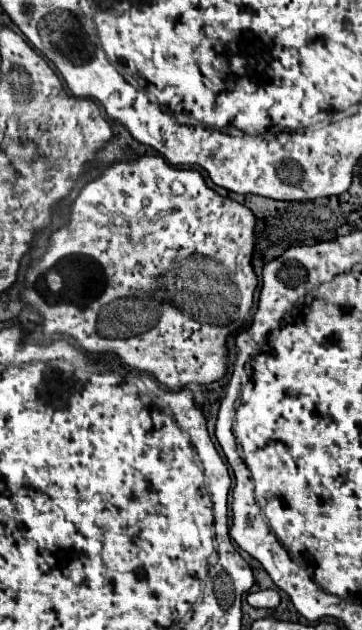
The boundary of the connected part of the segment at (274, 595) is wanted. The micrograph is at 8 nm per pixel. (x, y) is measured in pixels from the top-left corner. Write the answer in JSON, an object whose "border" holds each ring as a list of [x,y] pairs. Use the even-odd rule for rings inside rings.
{"border":[[[264,589],[264,591],[256,591],[256,593],[248,593],[246,601],[252,607],[266,607],[266,609],[274,609],[280,603],[280,595],[274,589]]]}

